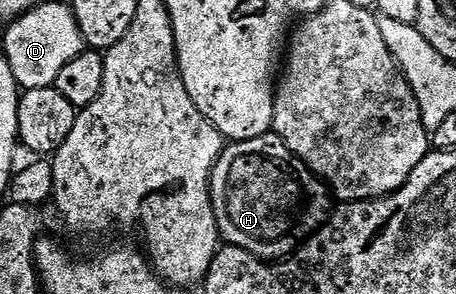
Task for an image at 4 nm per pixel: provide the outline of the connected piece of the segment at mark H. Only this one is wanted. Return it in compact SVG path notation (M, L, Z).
M273 135L229 142L214 164L210 176L210 198L218 220L219 238L225 244L235 245L263 259L289 257L302 242L326 224L332 212L332 194L326 182Z

